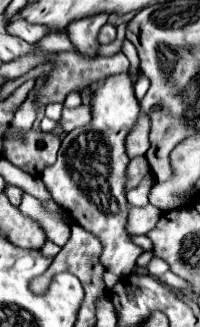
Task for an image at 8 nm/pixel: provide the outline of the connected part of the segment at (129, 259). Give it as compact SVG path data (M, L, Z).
M114 74L104 80L90 98L92 124L68 132L62 140L58 160L42 172L42 180L56 204L66 208L76 224L92 232L102 242L102 264L116 276L128 276L136 268L136 258L144 252L130 242L126 232L128 202L124 194L126 166L130 158L124 152L124 138L132 130L140 106L134 96L134 84L128 74Z

